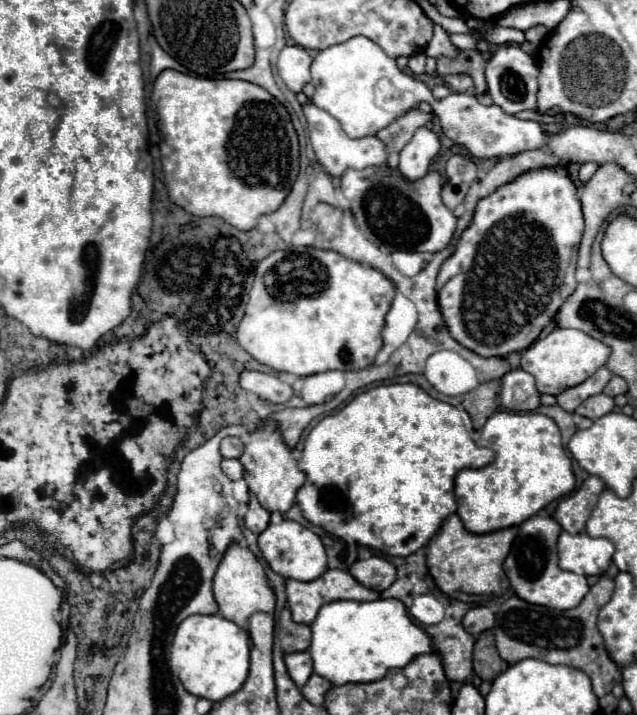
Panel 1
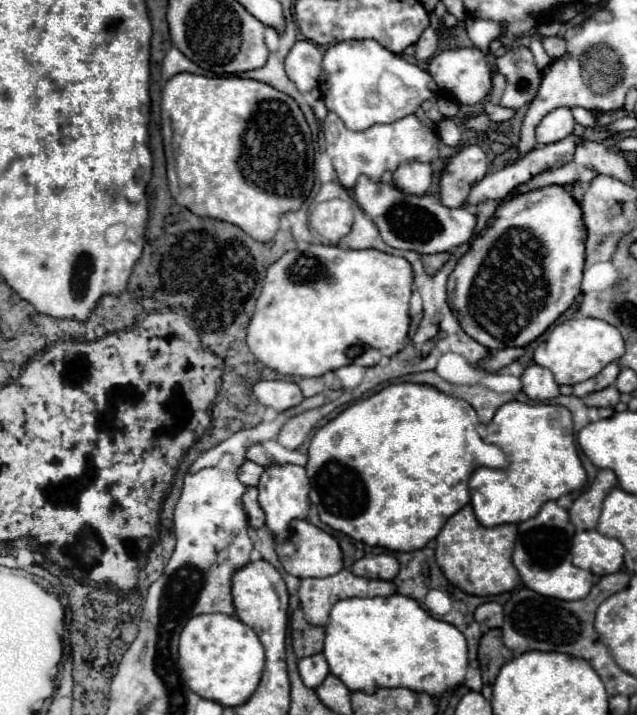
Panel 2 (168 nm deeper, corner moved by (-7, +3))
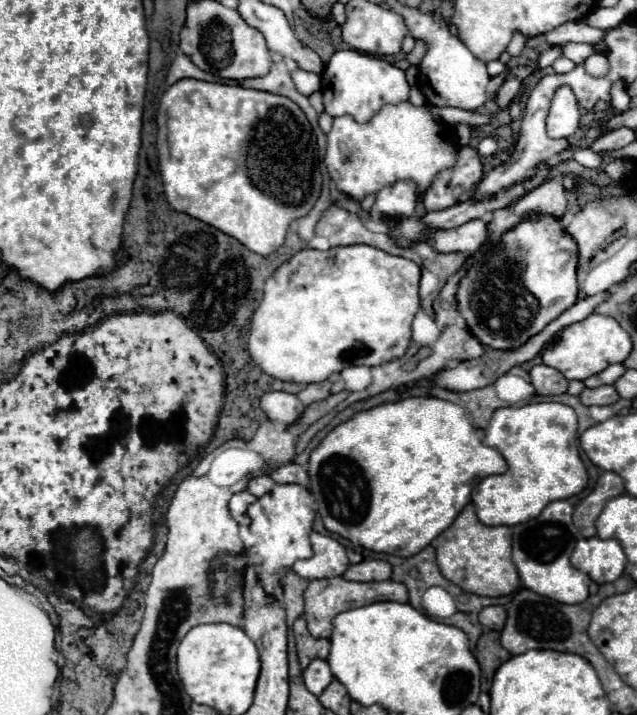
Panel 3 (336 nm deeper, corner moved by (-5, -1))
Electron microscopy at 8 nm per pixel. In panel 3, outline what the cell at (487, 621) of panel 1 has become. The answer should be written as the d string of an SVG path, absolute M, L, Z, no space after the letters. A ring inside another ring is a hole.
M487 606L487 608L483 608L481 614L479 614L479 622L481 622L481 626L485 626L489 630L503 630L505 608L503 606Z

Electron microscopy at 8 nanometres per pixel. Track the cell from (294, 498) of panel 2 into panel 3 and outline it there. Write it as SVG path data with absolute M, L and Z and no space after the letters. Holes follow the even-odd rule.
M275 484L275 488L271 492L267 492L255 504L249 506L247 514L253 520L251 522L251 534L255 536L255 544L243 556L237 556L237 558L221 556L215 562L219 570L209 574L209 576L213 580L213 590L219 596L223 596L233 586L233 576L231 576L233 566L239 568L239 570L245 570L249 564L253 564L253 568L257 572L257 578L263 584L265 592L275 594L273 582L277 582L281 578L283 570L291 568L295 560L313 556L311 542L309 542L309 532L311 532L311 526L313 526L315 510L313 510L313 496L305 486L299 486L299 484ZM221 564L225 564L227 570L221 570Z

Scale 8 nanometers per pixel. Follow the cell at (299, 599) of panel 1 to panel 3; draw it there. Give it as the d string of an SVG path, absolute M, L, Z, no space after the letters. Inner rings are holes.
M335 576L335 578L311 580L309 586L303 592L303 600L305 600L305 614L303 616L307 620L307 628L309 628L311 636L329 638L331 636L331 620L333 620L335 614L351 610L351 608L367 606L367 604L379 602L379 600L407 602L407 588L399 582L393 582L393 580L385 580L385 582L349 582L343 576Z

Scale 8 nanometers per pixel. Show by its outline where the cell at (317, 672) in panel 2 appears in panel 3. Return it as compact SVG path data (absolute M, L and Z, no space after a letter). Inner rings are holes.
M311 660L311 664L303 670L303 680L305 680L305 686L309 692L313 692L315 696L319 696L327 684L331 684L331 668L327 664L327 660Z

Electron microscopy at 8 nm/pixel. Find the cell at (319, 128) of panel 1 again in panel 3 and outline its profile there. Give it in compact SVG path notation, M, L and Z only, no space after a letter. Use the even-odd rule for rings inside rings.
M411 102L383 106L367 124L359 124L351 116L341 116L333 120L333 128L327 134L327 172L343 194L359 202L367 194L377 194L383 186L397 180L415 180L423 194L437 172L455 164L459 146L451 132L451 126L447 128L433 120L427 106L417 108Z

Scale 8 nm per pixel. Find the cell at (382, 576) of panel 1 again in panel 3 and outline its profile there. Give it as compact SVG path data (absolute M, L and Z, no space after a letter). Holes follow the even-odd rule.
M363 560L353 564L343 574L345 580L357 582L371 582L371 580L389 580L391 578L391 564L385 560Z

